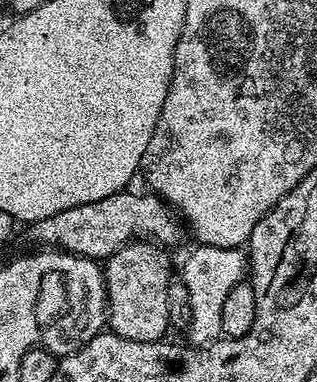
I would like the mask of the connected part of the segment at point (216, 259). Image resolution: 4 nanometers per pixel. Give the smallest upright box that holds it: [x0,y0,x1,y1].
[181,244,248,346]

